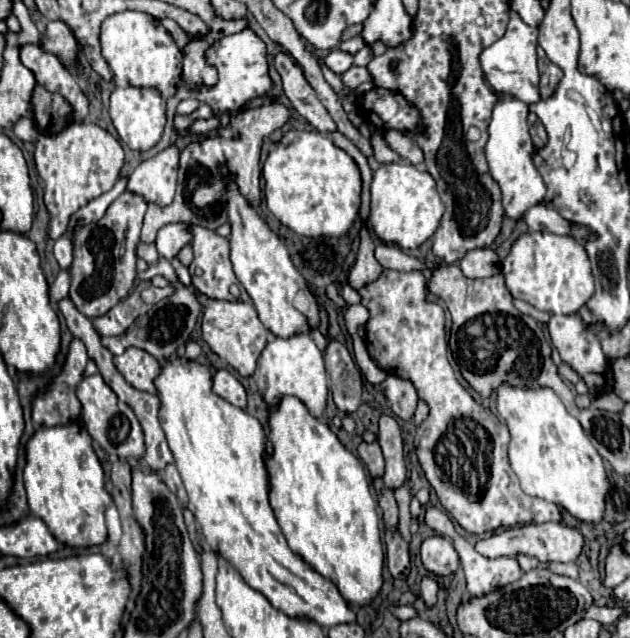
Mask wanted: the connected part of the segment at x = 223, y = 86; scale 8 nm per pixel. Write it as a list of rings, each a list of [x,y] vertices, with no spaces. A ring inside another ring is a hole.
[[[244,28],[236,34],[228,34],[214,40],[208,46],[204,56],[206,56],[206,62],[218,70],[218,82],[214,86],[198,86],[194,90],[194,96],[200,102],[212,106],[214,110],[220,110],[220,112],[242,110],[250,100],[258,96],[266,98],[266,94],[272,90],[272,78],[268,74],[266,44],[252,28]]]

